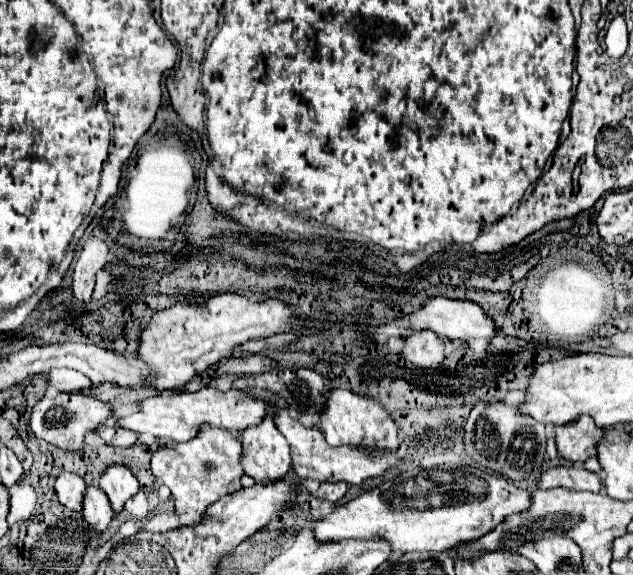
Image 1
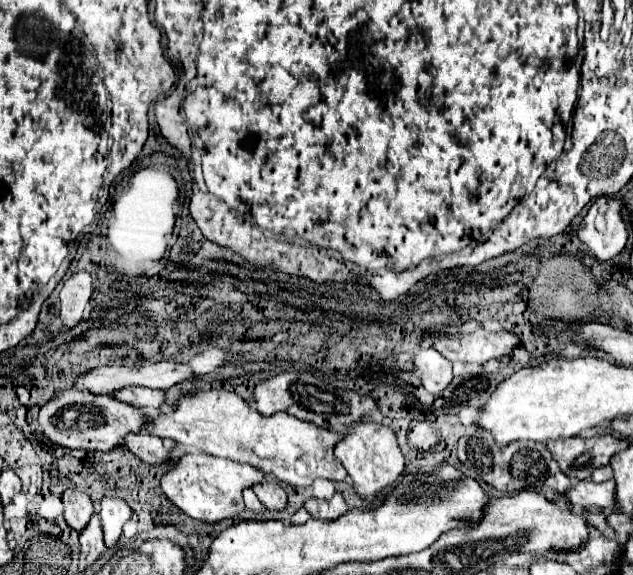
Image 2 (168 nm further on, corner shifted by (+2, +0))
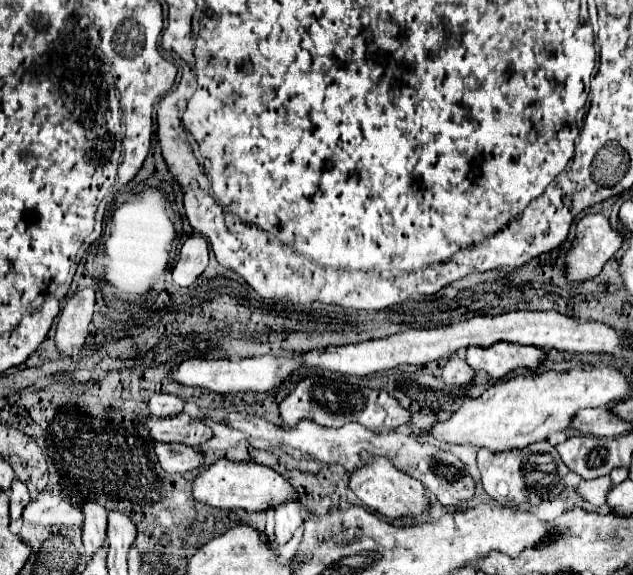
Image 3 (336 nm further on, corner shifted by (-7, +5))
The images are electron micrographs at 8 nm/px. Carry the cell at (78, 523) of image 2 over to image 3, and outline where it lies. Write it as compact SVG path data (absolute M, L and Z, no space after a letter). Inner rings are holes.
M88 499L82 507L84 513L84 525L82 525L82 541L88 555L92 555L96 549L104 545L106 539L106 515L108 509L98 505L96 501Z

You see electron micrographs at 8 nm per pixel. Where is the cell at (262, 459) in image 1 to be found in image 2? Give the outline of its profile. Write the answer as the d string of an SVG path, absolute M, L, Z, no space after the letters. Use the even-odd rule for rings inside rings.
M277 482L257 484L257 486L253 486L253 492L265 504L267 510L285 510L285 506L287 506L287 494Z

